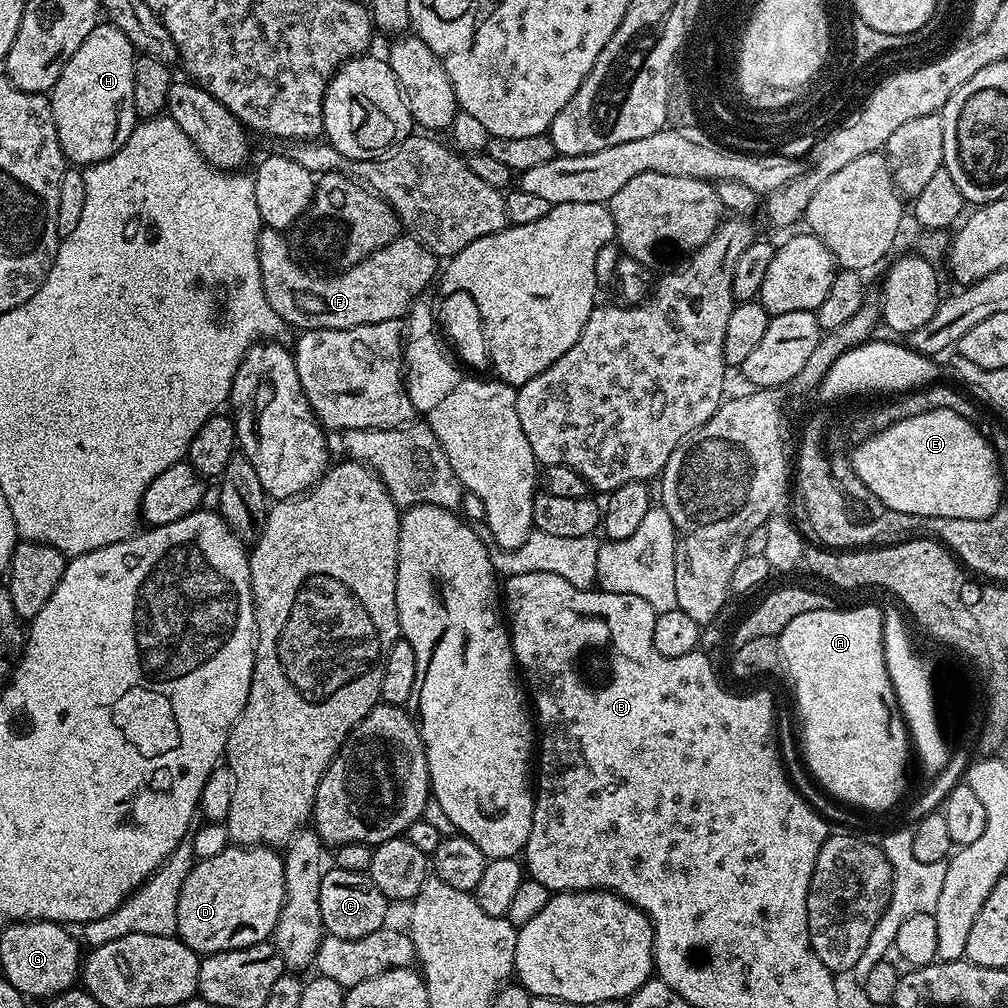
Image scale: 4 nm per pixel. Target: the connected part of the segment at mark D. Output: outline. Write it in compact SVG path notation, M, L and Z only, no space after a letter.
M263 844L226 847L189 868L178 894L176 936L204 956L263 944L276 931L285 894L284 857L277 849Z

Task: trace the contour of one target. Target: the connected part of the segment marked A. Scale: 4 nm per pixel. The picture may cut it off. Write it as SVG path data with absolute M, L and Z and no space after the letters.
M864 604L845 612L820 609L802 613L782 630L778 639L780 659L783 667L788 667L788 676L796 691L796 708L804 727L804 760L813 778L830 795L856 808L884 812L894 807L904 792L904 767L908 764L908 754L910 758L910 737L887 674L881 609Z

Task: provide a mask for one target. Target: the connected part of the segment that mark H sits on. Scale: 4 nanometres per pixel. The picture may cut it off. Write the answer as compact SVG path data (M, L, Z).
M107 22L97 23L90 34L86 34L82 46L70 54L70 62L62 66L62 74L58 74L58 82L54 82L50 99L52 101L52 117L54 126L58 130L58 142L64 151L65 161L76 166L97 164L122 150L126 146L126 138L136 129L138 117L134 106L134 66L137 51L133 48L130 38L122 34Z

